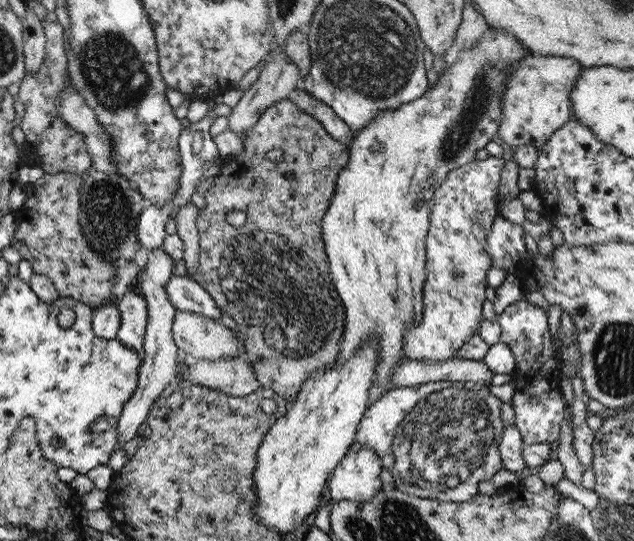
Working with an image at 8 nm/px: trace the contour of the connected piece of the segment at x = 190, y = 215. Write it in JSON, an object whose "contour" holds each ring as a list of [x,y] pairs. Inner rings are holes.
{"contour":[[[188,201],[188,204],[180,208],[174,215],[177,236],[183,243],[183,260],[188,278],[193,277],[192,274],[196,272],[196,264],[198,264],[199,239],[195,228],[197,213],[198,210]]]}

